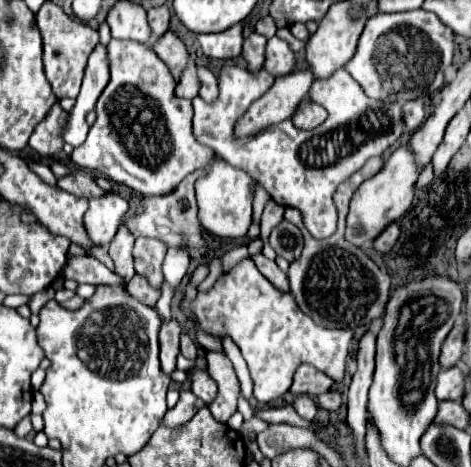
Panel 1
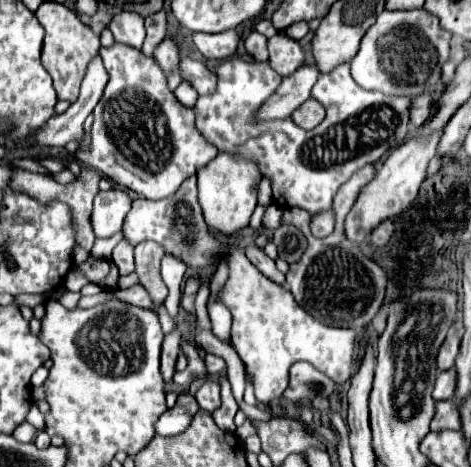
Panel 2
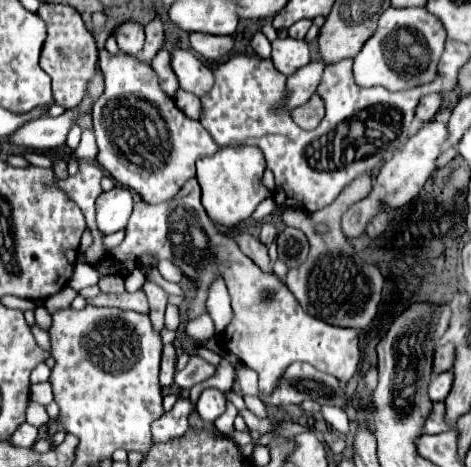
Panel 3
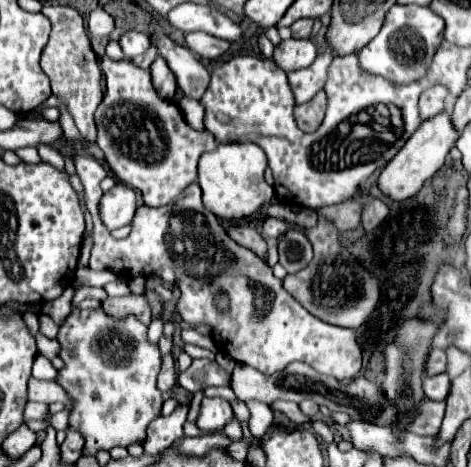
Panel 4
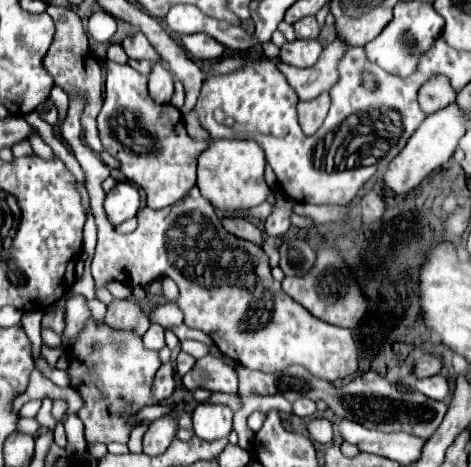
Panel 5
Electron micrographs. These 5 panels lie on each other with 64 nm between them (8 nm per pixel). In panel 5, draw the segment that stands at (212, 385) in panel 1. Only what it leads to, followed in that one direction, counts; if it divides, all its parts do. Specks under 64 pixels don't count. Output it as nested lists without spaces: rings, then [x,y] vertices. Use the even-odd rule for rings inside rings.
[[[204,402],[198,404],[192,416],[194,434],[204,440],[218,440],[226,438],[232,430],[232,410],[224,404]]]

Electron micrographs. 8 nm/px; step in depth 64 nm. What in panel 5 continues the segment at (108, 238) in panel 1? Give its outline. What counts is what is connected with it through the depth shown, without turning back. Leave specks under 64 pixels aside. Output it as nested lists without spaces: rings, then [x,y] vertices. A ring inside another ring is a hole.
[[[118,182],[104,200],[104,210],[112,226],[122,224],[124,220],[130,220],[136,216],[140,208],[140,192],[130,182]]]

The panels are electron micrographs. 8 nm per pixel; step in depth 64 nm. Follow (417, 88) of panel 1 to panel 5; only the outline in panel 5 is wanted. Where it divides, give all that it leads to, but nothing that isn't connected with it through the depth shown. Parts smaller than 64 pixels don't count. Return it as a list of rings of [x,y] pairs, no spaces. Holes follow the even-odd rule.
[[[400,2],[394,8],[392,22],[372,40],[364,46],[364,52],[368,60],[382,70],[396,74],[396,76],[410,76],[416,72],[416,64],[424,52],[440,38],[440,32],[444,28],[444,18],[434,12],[432,4],[428,2]]]

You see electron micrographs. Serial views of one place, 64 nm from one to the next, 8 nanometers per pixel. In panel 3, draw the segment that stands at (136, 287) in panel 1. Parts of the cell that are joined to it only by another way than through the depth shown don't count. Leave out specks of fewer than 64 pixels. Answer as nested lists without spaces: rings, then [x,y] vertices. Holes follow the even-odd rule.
[[[144,290],[136,292],[122,292],[122,294],[106,294],[100,292],[94,298],[88,298],[86,304],[90,306],[116,306],[124,310],[136,310],[136,312],[148,312],[148,300]]]

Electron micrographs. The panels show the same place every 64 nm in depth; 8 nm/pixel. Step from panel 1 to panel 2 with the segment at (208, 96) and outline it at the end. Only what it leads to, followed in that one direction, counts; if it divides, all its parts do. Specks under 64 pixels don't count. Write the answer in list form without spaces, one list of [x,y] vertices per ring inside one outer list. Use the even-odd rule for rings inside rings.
[[[182,58],[180,68],[182,68],[182,78],[190,82],[198,94],[212,94],[216,90],[216,74],[210,72],[202,62],[192,58]]]

